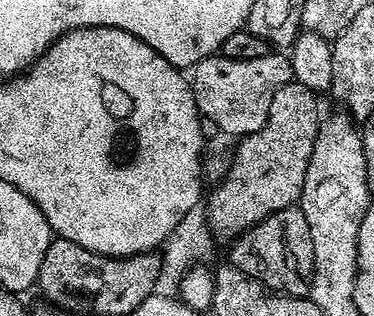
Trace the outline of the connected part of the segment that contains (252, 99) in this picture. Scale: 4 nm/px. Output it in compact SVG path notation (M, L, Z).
M217 52L209 54L197 66L191 67L190 81L196 107L220 130L243 136L258 132L270 116L270 100L282 84L293 81L291 57L269 52L258 60L230 60Z

